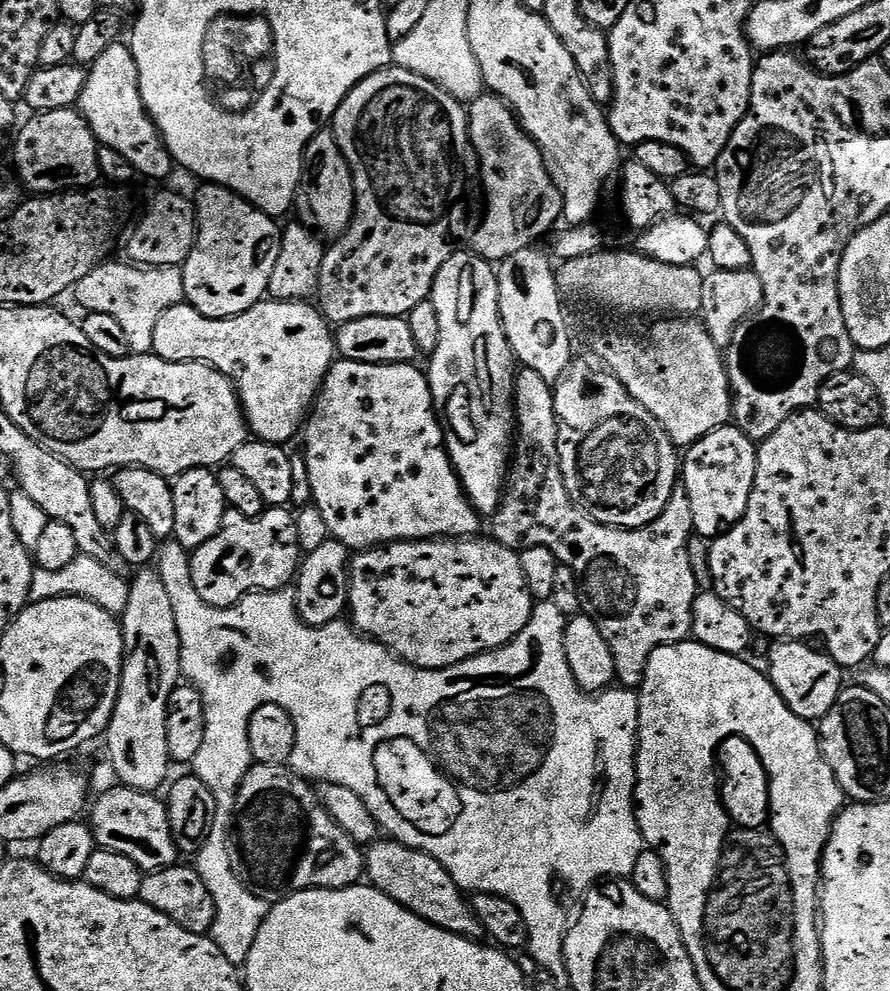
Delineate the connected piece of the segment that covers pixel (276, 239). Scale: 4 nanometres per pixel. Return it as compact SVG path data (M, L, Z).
M205 183L203 187L200 197L195 197L194 200L198 221L196 244L182 265L184 300L206 318L225 320L250 310L265 299L270 274L274 274L274 262L278 262L282 228L273 217L255 208L237 192L232 192L229 188L221 188L219 184Z

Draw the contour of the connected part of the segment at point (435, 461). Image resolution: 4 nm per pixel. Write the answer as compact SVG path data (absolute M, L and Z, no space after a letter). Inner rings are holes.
M343 358L333 363L332 369L326 374L324 385L316 396L308 419L302 429L304 449L302 455L306 462L306 470L310 470L310 490L312 504L322 510L322 518L326 521L329 537L337 540L349 550L367 550L379 548L385 544L399 544L401 540L438 540L441 538L472 538L482 523L482 517L475 506L469 502L464 487L460 484L460 475L448 456L444 447L444 430L440 426L440 417L436 415L436 404L432 400L432 391L428 385L427 375L416 369L415 363L410 364L367 364Z

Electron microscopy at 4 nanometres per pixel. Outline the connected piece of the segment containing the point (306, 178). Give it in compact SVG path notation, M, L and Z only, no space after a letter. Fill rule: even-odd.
M331 130L317 132L308 144L294 212L300 215L297 216L299 223L324 238L339 238L352 224L352 217L356 215L356 183L348 159L336 141L335 132Z

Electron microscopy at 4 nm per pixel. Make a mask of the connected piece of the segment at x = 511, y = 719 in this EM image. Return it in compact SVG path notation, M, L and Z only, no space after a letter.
M169 538L163 541L162 549L158 554L158 571L164 577L166 582L166 590L170 594L170 602L174 606L174 622L178 622L178 638L180 639L180 670L183 679L191 684L193 688L200 691L200 696L204 700L204 709L206 710L206 738L202 738L202 746L198 749L198 754L193 758L190 765L191 771L197 776L208 789L216 796L216 821L212 827L210 838L206 838L206 842L200 847L200 851L195 853L194 867L196 873L205 882L207 890L211 897L214 898L215 918L214 926L211 930L211 938L222 950L222 954L230 959L230 962L237 968L241 967L248 960L250 949L254 944L254 938L257 937L258 930L261 929L261 924L265 917L268 916L270 907L269 901L258 898L252 891L244 886L241 882L239 874L236 872L234 863L234 844L230 839L230 829L232 828L232 811L236 805L236 788L233 785L228 785L224 781L224 764L228 768L240 768L244 770L249 767L250 757L248 755L248 723L254 714L254 710L263 704L277 704L282 706L290 714L290 718L294 718L294 730L296 731L296 741L294 742L294 754L292 755L290 764L293 769L302 770L302 775L309 782L319 782L320 784L337 784L338 786L347 786L349 790L354 790L354 794L358 794L358 798L362 798L362 802L370 810L370 814L376 819L377 825L381 829L384 828L389 837L393 840L399 840L401 844L405 844L408 848L416 848L420 852L430 854L430 858L434 858L438 862L442 862L442 866L450 874L450 878L454 878L454 882L461 890L468 894L478 892L489 892L495 896L506 898L510 902L514 902L514 906L518 906L518 910L522 914L522 918L528 927L528 938L530 941L530 949L532 948L532 960L536 964L548 964L548 968L552 972L561 973L563 971L564 959L564 937L570 926L570 916L568 920L568 903L571 900L579 901L581 897L587 893L588 889L593 887L597 882L603 881L605 878L628 878L631 877L634 870L634 862L638 862L638 854L645 851L646 845L643 836L640 835L640 827L636 821L636 810L634 807L634 797L636 795L636 749L638 747L638 737L640 734L640 698L635 691L613 686L605 691L595 693L595 695L584 692L578 686L578 682L574 678L574 674L570 674L570 662L566 662L566 650L564 649L564 625L566 617L562 614L562 610L558 610L558 606L554 606L550 602L540 602L532 609L532 617L528 620L528 625L512 639L509 644L503 644L500 648L493 648L490 652L483 652L481 656L471 656L469 660L463 660L460 664L455 664L449 668L415 668L412 664L406 663L400 659L394 652L388 651L382 644L376 643L375 640L369 640L367 636L356 631L351 623L345 622L343 619L330 622L326 626L310 626L300 619L296 612L296 594L292 590L281 590L278 592L252 592L249 596L244 596L237 604L231 604L228 608L211 608L198 594L198 590L194 590L194 582L192 581L192 557L189 549L182 547L175 538Z

